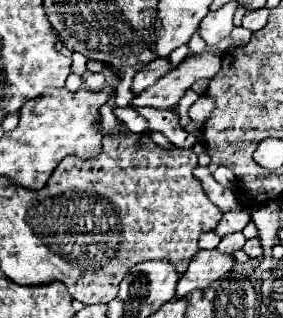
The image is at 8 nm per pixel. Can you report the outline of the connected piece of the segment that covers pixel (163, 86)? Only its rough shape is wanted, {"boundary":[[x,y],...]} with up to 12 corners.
{"boundary":[[207,48],[167,72],[131,106],[173,108],[199,78],[213,78],[221,58]]}

